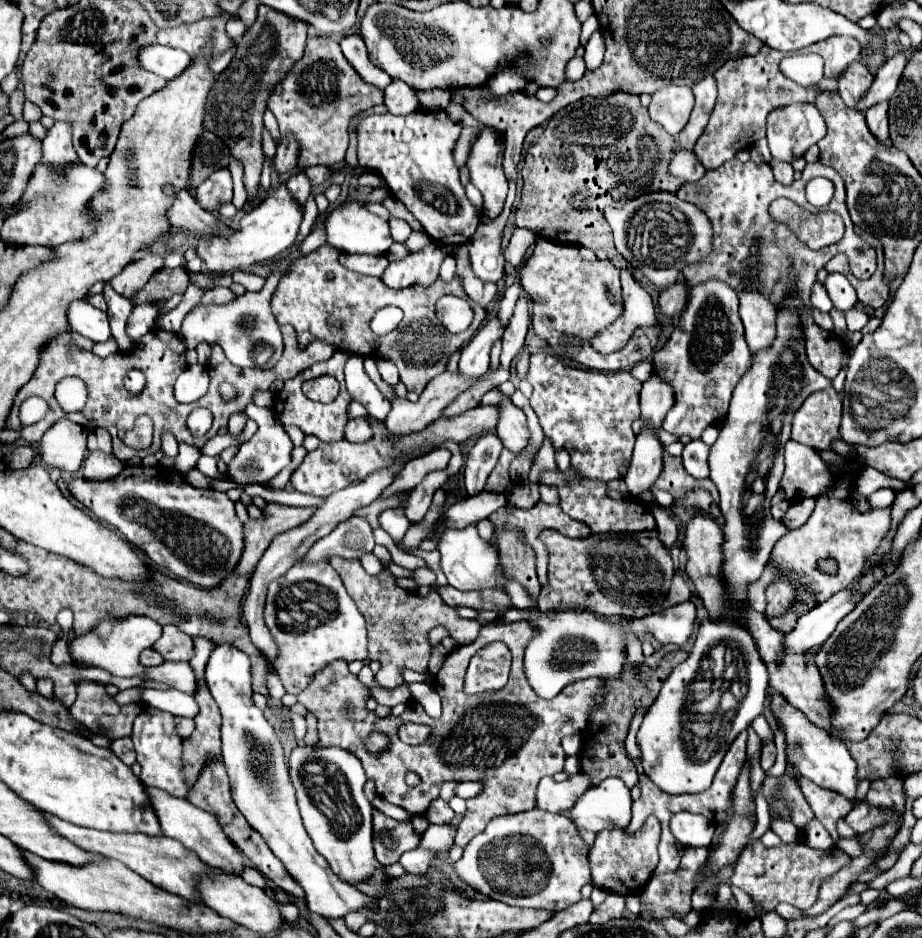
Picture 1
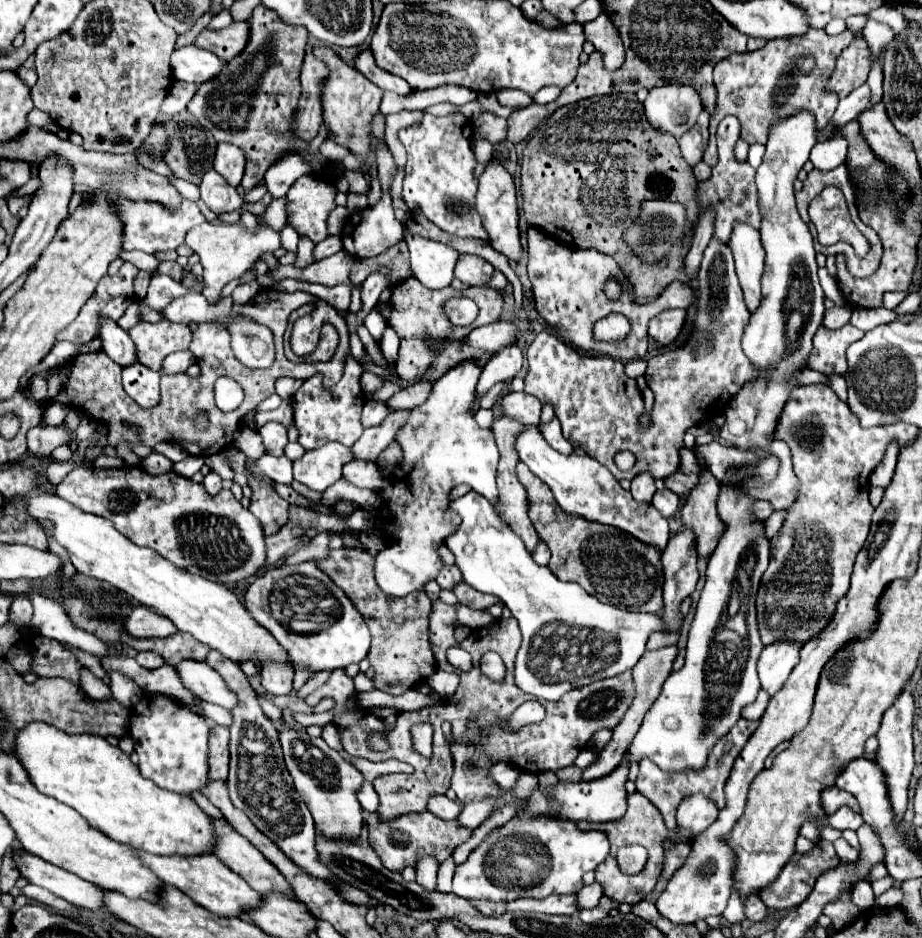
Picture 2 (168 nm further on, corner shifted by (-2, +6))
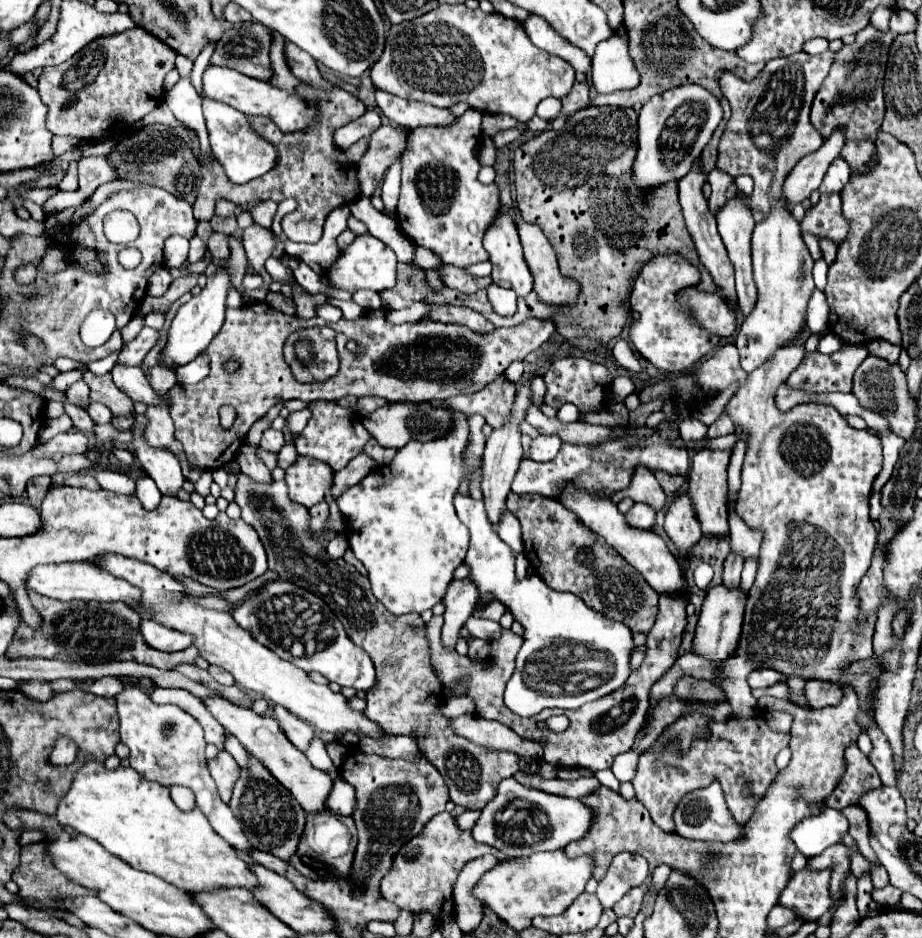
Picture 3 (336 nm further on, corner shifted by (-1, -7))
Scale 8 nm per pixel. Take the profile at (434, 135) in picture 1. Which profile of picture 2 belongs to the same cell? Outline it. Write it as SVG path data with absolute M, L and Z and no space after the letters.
M449 113L445 117L425 115L421 123L399 131L399 139L407 149L407 167L403 181L403 201L409 211L419 209L439 229L469 239L487 241L481 217L475 209L477 159L471 149L473 127L463 113Z

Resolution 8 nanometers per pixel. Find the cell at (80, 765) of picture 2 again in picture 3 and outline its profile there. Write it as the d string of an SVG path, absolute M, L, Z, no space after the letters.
M86 762L74 772L70 790L60 798L56 818L64 826L94 838L106 846L110 854L124 858L136 870L156 874L186 892L194 894L222 886L244 886L250 890L256 886L256 878L252 878L248 864L214 832L198 808L182 812L172 802L168 788L144 780L130 766L108 770L104 762Z

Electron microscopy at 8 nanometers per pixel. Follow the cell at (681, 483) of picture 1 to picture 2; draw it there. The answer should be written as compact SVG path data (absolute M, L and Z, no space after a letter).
M691 449L681 451L681 467L679 467L679 471L683 471L683 473L701 473L701 467L699 467L699 463L695 459L695 453Z

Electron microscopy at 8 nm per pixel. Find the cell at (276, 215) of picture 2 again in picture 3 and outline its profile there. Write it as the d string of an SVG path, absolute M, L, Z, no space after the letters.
M252 224L248 228L242 230L242 244L246 248L246 256L252 264L252 268L262 276L263 288L267 291L272 283L272 278L264 268L266 258L272 256L274 248L276 248L276 236L270 228L260 226L260 224Z

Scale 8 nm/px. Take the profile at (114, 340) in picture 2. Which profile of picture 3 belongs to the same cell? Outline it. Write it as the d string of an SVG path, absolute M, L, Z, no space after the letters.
M116 364L112 368L112 376L114 376L114 384L126 394L130 396L134 402L146 402L150 404L160 404L166 402L168 404L168 396L164 394L162 398L156 396L156 392L152 390L152 386L148 384L148 378L144 376L144 372L140 370L140 366L126 366L126 364Z

